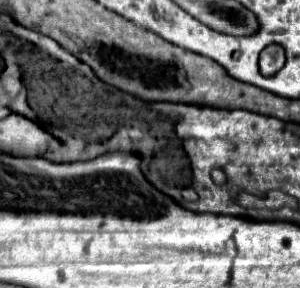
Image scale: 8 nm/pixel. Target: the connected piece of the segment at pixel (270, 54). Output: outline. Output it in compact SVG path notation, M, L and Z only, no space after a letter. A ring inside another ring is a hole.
M268 46L260 54L260 72L264 76L274 76L284 66L284 50L280 46Z

